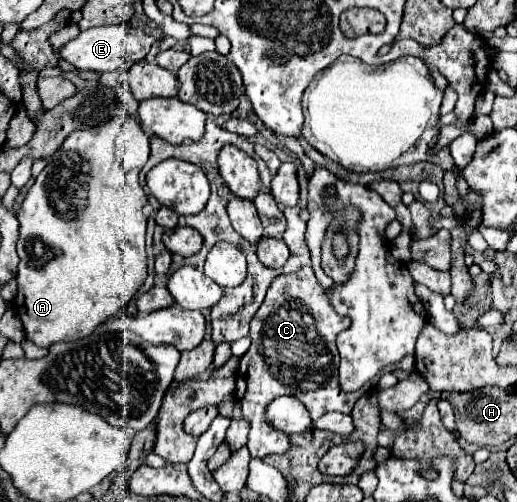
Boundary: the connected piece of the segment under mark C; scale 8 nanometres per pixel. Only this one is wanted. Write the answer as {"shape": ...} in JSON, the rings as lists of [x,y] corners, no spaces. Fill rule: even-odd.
{"shape":[[[302,267],[302,277],[298,273],[282,273],[272,281],[262,307],[250,321],[252,347],[240,359],[236,381],[242,415],[252,425],[248,435],[248,449],[252,457],[262,459],[264,455],[284,453],[288,449],[288,435],[274,431],[264,419],[266,405],[278,395],[296,395],[308,407],[312,419],[322,417],[326,411],[352,411],[356,399],[352,393],[340,391],[336,371],[336,335],[344,331],[348,323],[348,317],[340,317],[328,305],[324,289],[316,281],[312,267]],[[240,371],[246,375],[246,383],[242,383]]]}

